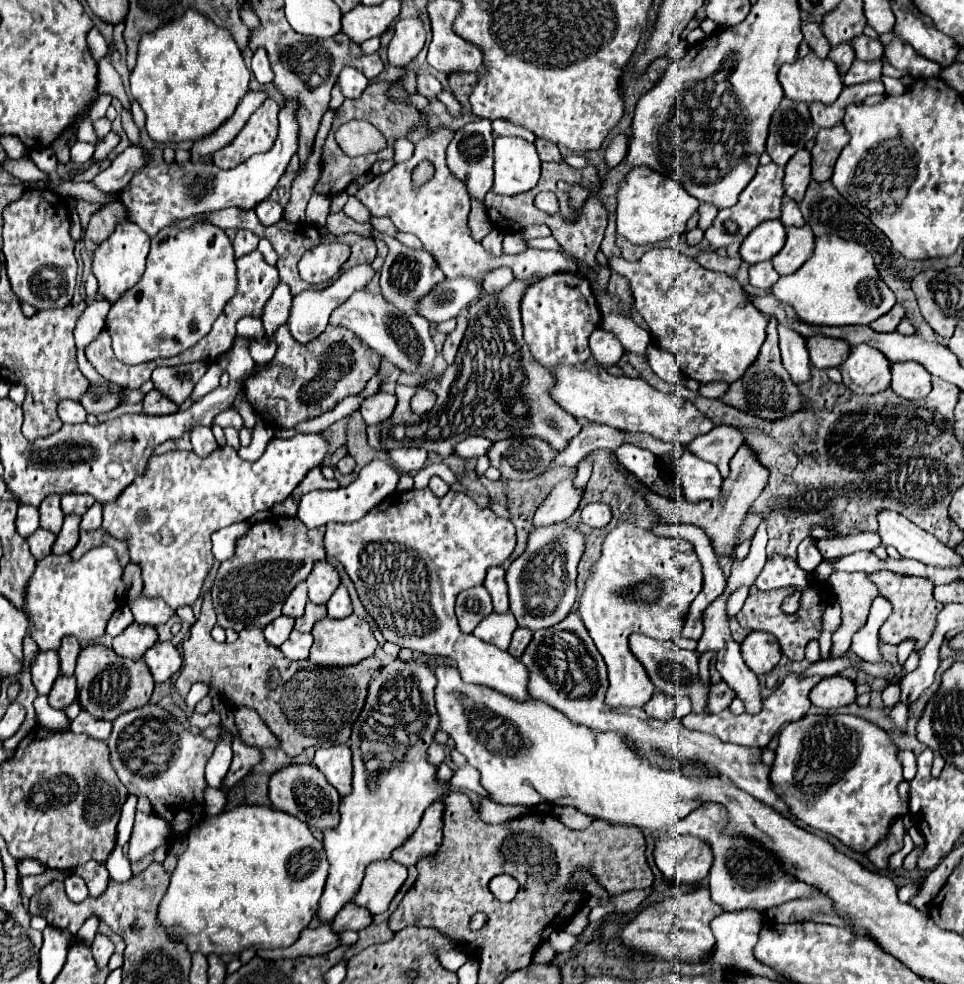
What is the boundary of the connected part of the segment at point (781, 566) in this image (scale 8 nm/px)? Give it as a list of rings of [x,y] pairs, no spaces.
[[[775,552],[769,558],[769,562],[765,564],[763,572],[759,574],[755,586],[763,592],[775,590],[775,588],[785,588],[785,586],[795,586],[797,592],[803,592],[803,588],[807,588],[807,584],[811,584],[811,580],[813,580],[813,576],[803,572],[791,556],[783,556],[783,554]]]

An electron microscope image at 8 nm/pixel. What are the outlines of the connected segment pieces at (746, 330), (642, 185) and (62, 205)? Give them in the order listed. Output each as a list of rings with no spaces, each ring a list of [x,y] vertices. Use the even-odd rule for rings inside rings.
[[[653,248],[645,252],[637,262],[613,258],[611,268],[629,280],[635,308],[649,324],[655,342],[677,358],[679,368],[689,378],[695,378],[701,384],[711,382],[705,378],[719,378],[723,382],[733,382],[739,380],[739,376],[743,376],[743,372],[757,358],[761,344],[765,342],[767,318],[763,318],[761,312],[755,312],[755,308],[751,308],[751,304],[743,300],[743,290],[735,278],[727,274],[711,272],[699,266],[695,258],[679,254],[671,248]]]
[[[635,166],[625,176],[617,192],[617,234],[625,236],[631,244],[655,244],[655,242],[667,240],[669,236],[681,234],[685,230],[685,224],[695,214],[697,206],[699,206],[699,200],[689,196],[675,180],[665,178],[647,166]]]
[[[29,188],[19,200],[3,210],[3,254],[7,258],[7,276],[21,302],[35,306],[37,310],[63,308],[71,302],[77,276],[73,248],[75,242],[69,236],[69,206],[63,198],[53,204],[47,200],[47,192]]]

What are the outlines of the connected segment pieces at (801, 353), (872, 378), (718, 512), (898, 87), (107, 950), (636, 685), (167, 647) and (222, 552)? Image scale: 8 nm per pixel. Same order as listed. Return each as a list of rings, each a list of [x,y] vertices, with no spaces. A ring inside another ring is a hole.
[[[779,324],[779,348],[783,366],[789,370],[795,384],[801,384],[809,380],[811,376],[811,362],[809,352],[805,346],[805,338],[793,332],[791,328],[785,328]]]
[[[867,344],[851,348],[849,358],[839,370],[843,374],[843,384],[855,394],[877,394],[889,388],[891,382],[891,362]]]
[[[739,448],[737,454],[731,458],[731,472],[729,476],[723,480],[723,488],[721,494],[717,498],[711,500],[701,500],[701,502],[676,502],[672,498],[659,496],[650,488],[647,488],[633,473],[625,471],[627,483],[633,490],[637,490],[639,494],[645,494],[647,502],[651,502],[659,514],[663,514],[663,518],[667,518],[669,522],[677,524],[695,524],[701,530],[705,530],[705,534],[711,538],[713,550],[717,554],[729,554],[735,540],[737,540],[737,532],[739,526],[745,520],[745,514],[749,510],[749,506],[753,504],[753,500],[761,494],[763,490],[763,482],[767,482],[767,470],[761,468],[761,464],[755,460],[755,456],[751,456],[751,452],[747,452],[747,448]]]
[[[881,76],[883,84],[885,84],[885,94],[887,96],[899,96],[905,92],[905,86],[901,80],[895,80],[895,78],[889,78],[889,76]]]
[[[97,934],[93,944],[91,944],[91,952],[93,952],[93,958],[95,958],[97,966],[105,968],[109,958],[111,958],[111,954],[115,952],[115,946],[113,946],[113,942],[105,934]]]
[[[623,522],[609,532],[579,600],[579,616],[609,670],[609,692],[605,698],[607,706],[641,708],[653,696],[655,686],[651,684],[641,662],[631,654],[627,640],[633,632],[663,641],[675,638],[681,632],[689,606],[701,588],[701,564],[687,540],[657,536],[651,530],[643,530],[629,522]],[[649,580],[657,580],[663,586],[659,588],[659,596],[655,600],[643,602],[629,596],[631,588]]]
[[[157,642],[145,652],[145,662],[157,684],[167,682],[181,668],[181,654],[171,642]]]
[[[239,522],[233,526],[227,526],[223,530],[217,530],[213,534],[213,556],[217,562],[229,560],[235,552],[235,540],[239,540],[249,530],[249,522]]]

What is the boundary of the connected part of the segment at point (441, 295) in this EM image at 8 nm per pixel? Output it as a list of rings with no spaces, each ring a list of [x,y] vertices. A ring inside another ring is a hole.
[[[445,278],[429,294],[419,298],[417,314],[435,324],[457,318],[459,312],[467,308],[471,302],[475,302],[481,292],[483,288],[475,278]]]

